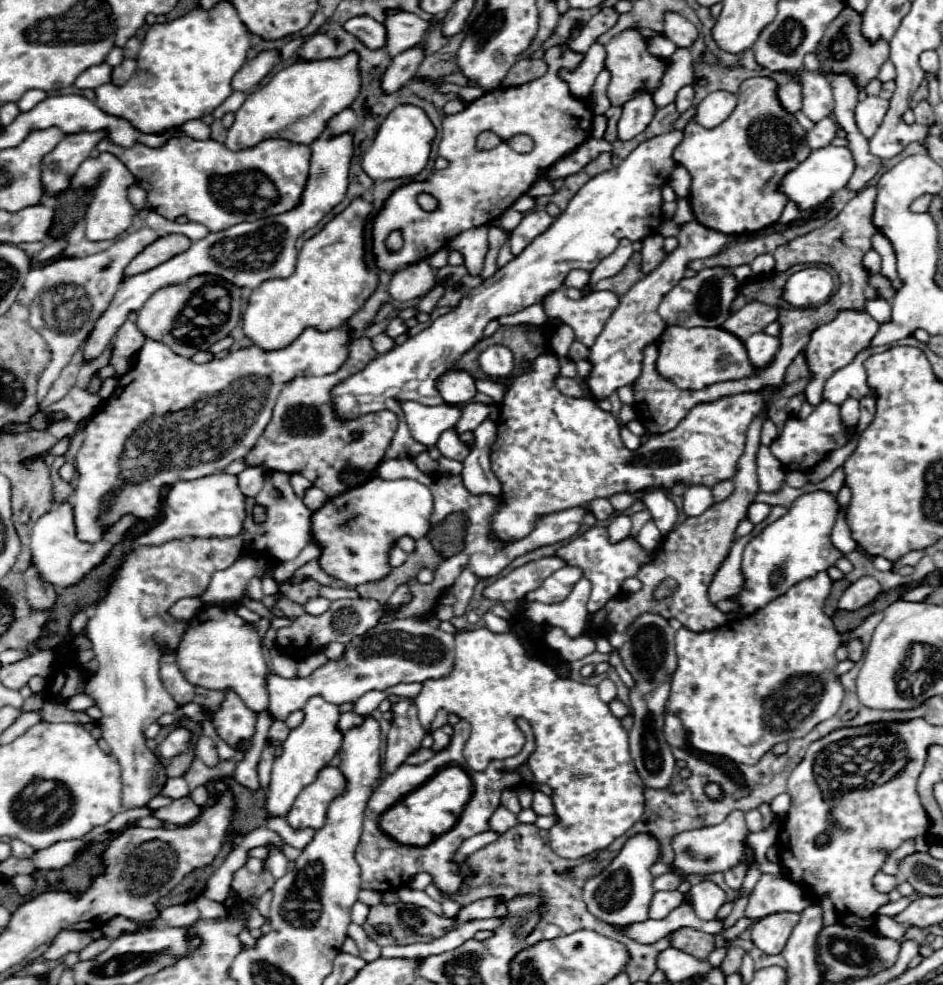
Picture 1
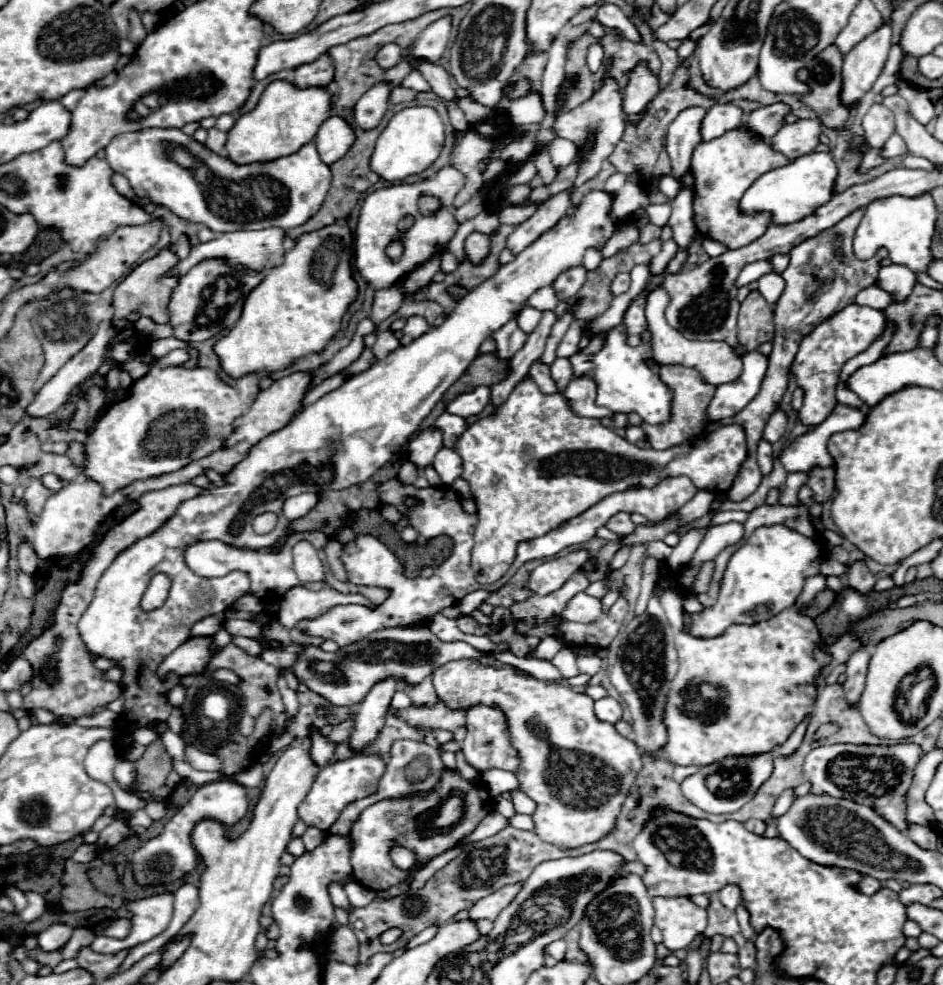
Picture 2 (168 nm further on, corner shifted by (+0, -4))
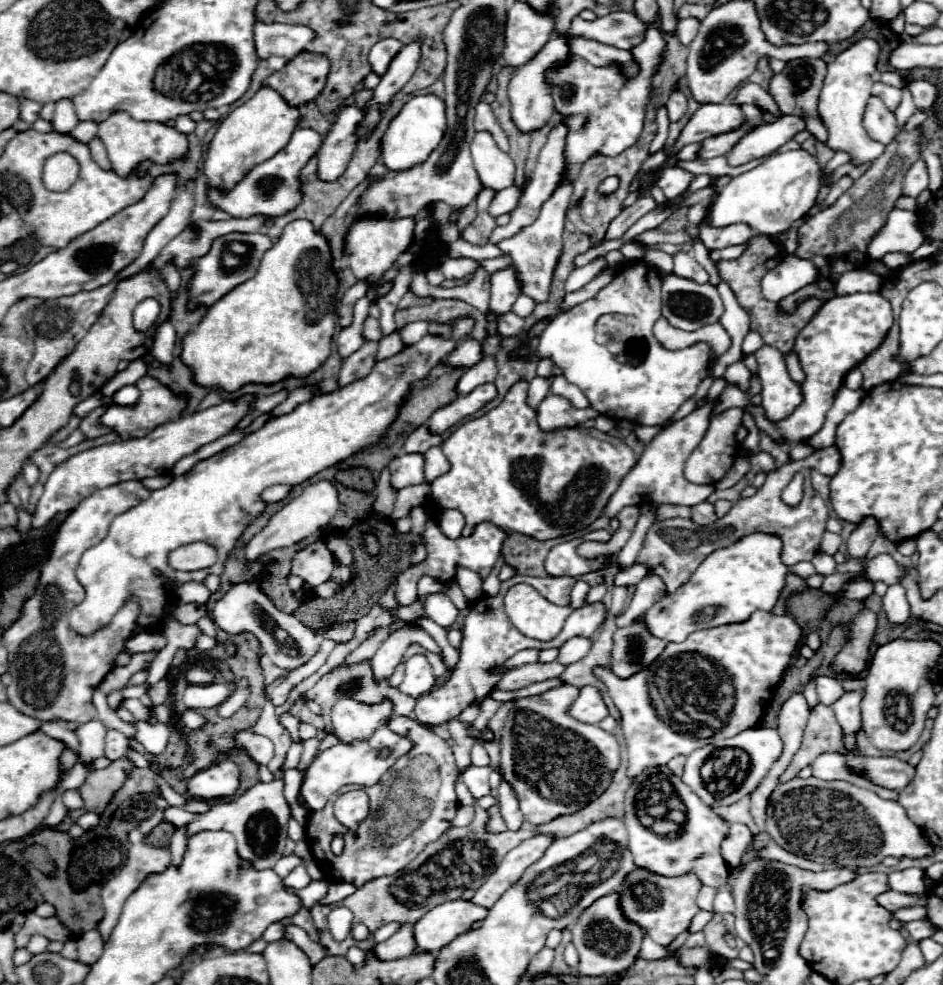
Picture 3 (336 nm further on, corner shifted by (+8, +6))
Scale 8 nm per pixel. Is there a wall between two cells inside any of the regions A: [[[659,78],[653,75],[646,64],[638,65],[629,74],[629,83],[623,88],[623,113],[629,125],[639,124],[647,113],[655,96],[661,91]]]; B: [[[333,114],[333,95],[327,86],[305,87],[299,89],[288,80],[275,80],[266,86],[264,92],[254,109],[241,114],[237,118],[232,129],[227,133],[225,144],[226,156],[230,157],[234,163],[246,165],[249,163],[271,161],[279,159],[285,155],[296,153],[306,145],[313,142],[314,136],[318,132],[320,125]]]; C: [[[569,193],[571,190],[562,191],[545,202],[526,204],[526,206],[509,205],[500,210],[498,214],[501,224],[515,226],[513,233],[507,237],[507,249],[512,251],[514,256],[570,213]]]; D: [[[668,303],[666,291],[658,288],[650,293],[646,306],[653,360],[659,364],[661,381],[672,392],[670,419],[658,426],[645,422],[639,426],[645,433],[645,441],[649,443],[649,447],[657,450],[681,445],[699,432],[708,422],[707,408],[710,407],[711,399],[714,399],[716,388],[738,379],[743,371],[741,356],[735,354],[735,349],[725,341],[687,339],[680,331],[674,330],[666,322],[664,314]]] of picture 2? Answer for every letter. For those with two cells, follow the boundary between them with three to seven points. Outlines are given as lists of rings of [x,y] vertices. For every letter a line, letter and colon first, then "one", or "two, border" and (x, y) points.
A: one
B: one
C: two, border (542, 202), (531, 215), (515, 226)
D: two, border (659, 366), (661, 364), (681, 364), (691, 367), (705, 382), (715, 388)

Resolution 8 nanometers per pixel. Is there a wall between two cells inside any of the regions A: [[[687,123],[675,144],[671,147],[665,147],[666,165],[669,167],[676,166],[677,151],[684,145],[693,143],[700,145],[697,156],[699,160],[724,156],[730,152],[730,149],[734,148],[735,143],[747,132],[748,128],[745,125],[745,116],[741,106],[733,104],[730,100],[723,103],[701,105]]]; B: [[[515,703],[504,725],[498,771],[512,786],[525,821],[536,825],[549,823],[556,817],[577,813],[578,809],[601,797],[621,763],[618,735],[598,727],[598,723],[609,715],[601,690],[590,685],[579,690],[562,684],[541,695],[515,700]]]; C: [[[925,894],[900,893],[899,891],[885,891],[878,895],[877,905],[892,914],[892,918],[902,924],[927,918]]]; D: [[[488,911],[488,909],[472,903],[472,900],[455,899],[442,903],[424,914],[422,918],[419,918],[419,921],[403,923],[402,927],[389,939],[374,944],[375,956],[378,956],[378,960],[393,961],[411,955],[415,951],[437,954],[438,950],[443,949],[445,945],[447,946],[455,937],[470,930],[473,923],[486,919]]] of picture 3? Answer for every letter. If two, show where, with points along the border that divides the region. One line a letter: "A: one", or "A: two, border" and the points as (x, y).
A: two, border (744, 125), (734, 130), (709, 136), (699, 144)
B: two, border (579, 690), (568, 712), (577, 720), (597, 724)
C: two, border (923, 907), (921, 905), (910, 905), (898, 908), (892, 914)
D: two, border (413, 923), (414, 937), (416, 950)

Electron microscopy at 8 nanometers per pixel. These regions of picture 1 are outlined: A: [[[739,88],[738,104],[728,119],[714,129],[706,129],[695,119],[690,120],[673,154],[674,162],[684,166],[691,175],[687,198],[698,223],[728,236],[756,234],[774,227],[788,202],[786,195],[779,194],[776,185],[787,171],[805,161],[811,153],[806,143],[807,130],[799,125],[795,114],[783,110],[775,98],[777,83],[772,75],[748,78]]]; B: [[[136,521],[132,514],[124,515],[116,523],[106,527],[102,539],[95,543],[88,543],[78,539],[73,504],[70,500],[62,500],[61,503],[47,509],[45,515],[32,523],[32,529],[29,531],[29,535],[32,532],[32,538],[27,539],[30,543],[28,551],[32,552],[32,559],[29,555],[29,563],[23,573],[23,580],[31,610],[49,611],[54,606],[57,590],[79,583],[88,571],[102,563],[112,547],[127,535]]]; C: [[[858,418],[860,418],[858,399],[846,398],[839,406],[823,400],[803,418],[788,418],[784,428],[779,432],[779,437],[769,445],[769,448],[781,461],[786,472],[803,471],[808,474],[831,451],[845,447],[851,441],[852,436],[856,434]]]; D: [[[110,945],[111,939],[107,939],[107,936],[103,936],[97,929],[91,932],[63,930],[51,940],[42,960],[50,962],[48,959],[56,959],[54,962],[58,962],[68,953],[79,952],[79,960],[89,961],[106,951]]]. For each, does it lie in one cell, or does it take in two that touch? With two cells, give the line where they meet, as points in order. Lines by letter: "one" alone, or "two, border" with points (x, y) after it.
A: one
B: two, border (29, 563), (32, 563), (37, 568), (39, 574), (57, 589)
C: two, border (839, 405), (841, 420), (847, 426), (855, 427)
D: two, border (102, 936), (91, 939), (78, 951)

